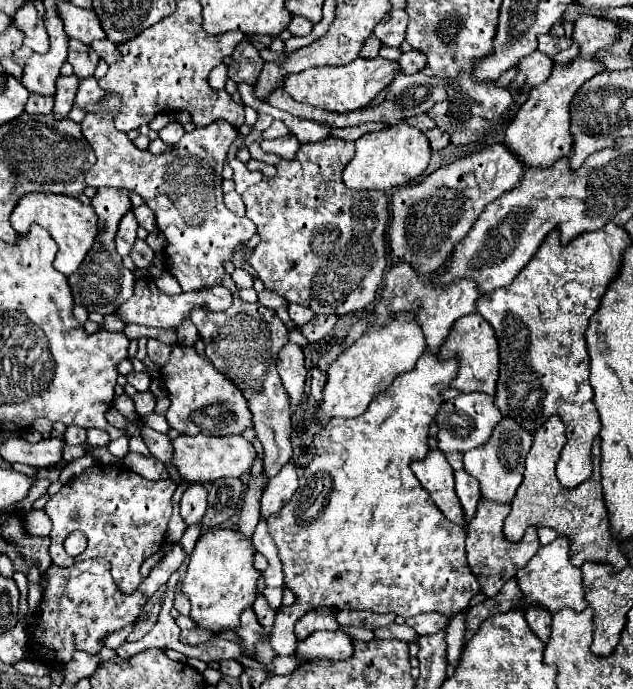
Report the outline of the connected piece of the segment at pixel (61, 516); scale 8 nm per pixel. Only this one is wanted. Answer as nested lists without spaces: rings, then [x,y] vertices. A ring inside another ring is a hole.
[[[93,465],[81,475],[65,483],[43,507],[53,521],[51,529],[51,559],[59,567],[71,567],[85,559],[107,559],[117,587],[133,593],[143,577],[139,575],[141,563],[157,553],[165,541],[167,523],[171,517],[171,497],[177,485],[173,481],[149,481],[125,467]],[[83,531],[89,539],[87,549],[79,557],[69,557],[63,549],[67,535]]]

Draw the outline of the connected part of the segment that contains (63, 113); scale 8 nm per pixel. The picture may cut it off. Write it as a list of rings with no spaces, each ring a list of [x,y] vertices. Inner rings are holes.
[[[59,75],[57,77],[57,91],[55,91],[55,107],[53,113],[57,117],[67,117],[71,107],[73,107],[73,99],[77,95],[77,87],[79,87],[79,79],[75,75]]]

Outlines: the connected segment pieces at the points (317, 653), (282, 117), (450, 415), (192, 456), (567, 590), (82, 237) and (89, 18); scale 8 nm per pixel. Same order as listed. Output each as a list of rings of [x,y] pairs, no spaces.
[[[317,631],[307,639],[297,643],[295,655],[301,659],[301,665],[317,661],[317,659],[331,659],[343,661],[353,655],[351,639],[343,631]]]
[[[241,83],[239,85],[239,93],[241,95],[249,93],[249,107],[253,107],[257,113],[267,113],[273,119],[283,121],[287,125],[287,129],[299,139],[299,143],[317,143],[317,141],[323,141],[323,139],[331,137],[333,127],[327,125],[327,123],[319,123],[319,121],[311,121],[311,119],[301,119],[301,117],[295,117],[295,115],[289,115],[287,111],[281,111],[281,109],[275,109],[275,107],[271,107],[267,103],[261,103],[253,95],[253,85]]]
[[[463,393],[463,395],[447,401],[435,419],[435,423],[439,425],[439,435],[437,435],[439,449],[443,453],[449,453],[449,451],[469,451],[473,447],[479,447],[481,443],[485,443],[489,439],[493,427],[501,421],[501,417],[503,415],[495,405],[493,395]]]
[[[181,435],[173,439],[173,463],[179,469],[179,475],[191,483],[205,483],[225,477],[243,477],[251,471],[257,451],[243,435],[223,435],[223,437],[207,437],[207,435]]]
[[[559,535],[549,545],[539,547],[535,557],[523,569],[517,571],[517,579],[525,595],[525,607],[537,603],[551,613],[559,611],[561,607],[569,607],[573,611],[583,611],[587,607],[581,569],[575,567],[569,559],[569,539],[565,535]]]
[[[29,193],[25,195],[13,215],[11,215],[11,225],[17,233],[27,233],[31,223],[39,223],[49,231],[53,241],[59,245],[59,253],[55,259],[57,269],[63,275],[71,275],[77,271],[89,249],[95,245],[97,233],[99,233],[99,217],[91,205],[83,205],[79,199],[67,197],[67,195],[45,195],[45,193]]]
[[[67,1],[59,7],[59,13],[61,13],[63,25],[65,25],[65,33],[71,39],[79,39],[85,45],[91,45],[97,39],[107,39],[93,9],[83,9],[83,7],[77,7]]]

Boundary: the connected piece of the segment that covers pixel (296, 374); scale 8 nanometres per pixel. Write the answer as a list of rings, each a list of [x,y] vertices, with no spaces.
[[[287,341],[283,345],[283,349],[279,351],[279,359],[277,359],[277,371],[283,379],[283,387],[289,391],[291,411],[295,411],[303,397],[303,387],[305,387],[305,377],[307,377],[303,351],[297,343]]]

